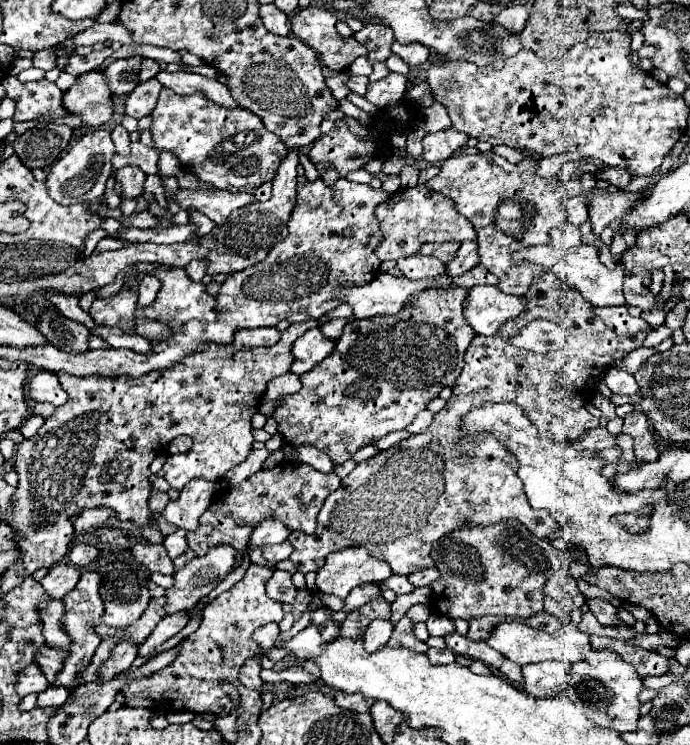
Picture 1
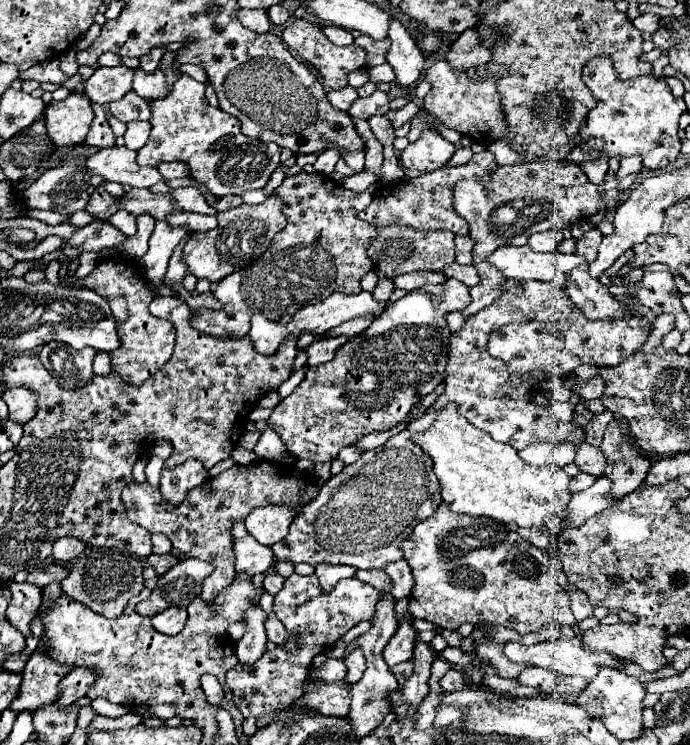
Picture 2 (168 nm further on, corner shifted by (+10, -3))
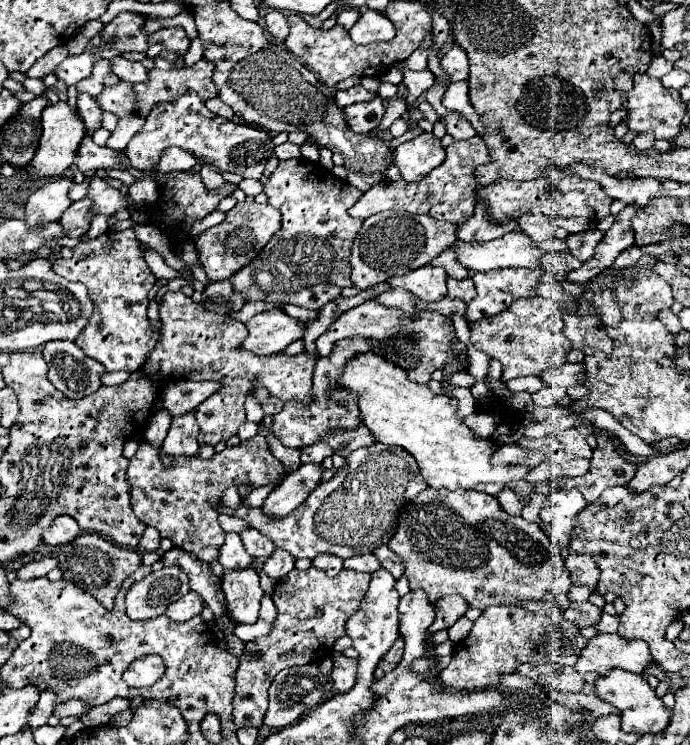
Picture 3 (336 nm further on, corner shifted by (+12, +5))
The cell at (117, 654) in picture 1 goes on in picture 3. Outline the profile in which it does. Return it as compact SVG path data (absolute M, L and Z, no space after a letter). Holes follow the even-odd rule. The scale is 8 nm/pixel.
M42 690L40 694L40 700L36 704L36 708L32 710L30 718L28 718L28 726L30 728L38 728L38 726L44 726L50 718L50 714L54 712L54 706L56 706L56 694L54 692L48 692L48 690Z

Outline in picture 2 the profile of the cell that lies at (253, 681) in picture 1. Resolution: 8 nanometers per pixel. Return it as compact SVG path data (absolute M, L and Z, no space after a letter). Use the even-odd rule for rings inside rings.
M254 604L252 608L248 608L244 612L242 622L246 624L246 632L236 642L236 656L238 656L240 664L254 664L266 650L264 620L266 620L266 614L258 604Z

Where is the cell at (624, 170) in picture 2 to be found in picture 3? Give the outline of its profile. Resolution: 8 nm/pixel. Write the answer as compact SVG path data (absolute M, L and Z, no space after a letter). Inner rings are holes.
M648 132L648 134L638 134L638 136L632 140L630 148L632 148L632 150L650 150L652 144L654 144L654 136Z

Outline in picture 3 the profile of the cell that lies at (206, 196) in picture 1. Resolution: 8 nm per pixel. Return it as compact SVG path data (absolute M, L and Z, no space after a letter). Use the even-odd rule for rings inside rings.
M92 176L90 178L88 198L94 200L94 212L96 214L104 214L104 216L112 216L118 210L130 206L130 196L126 192L122 192L120 188L112 188L100 176Z

